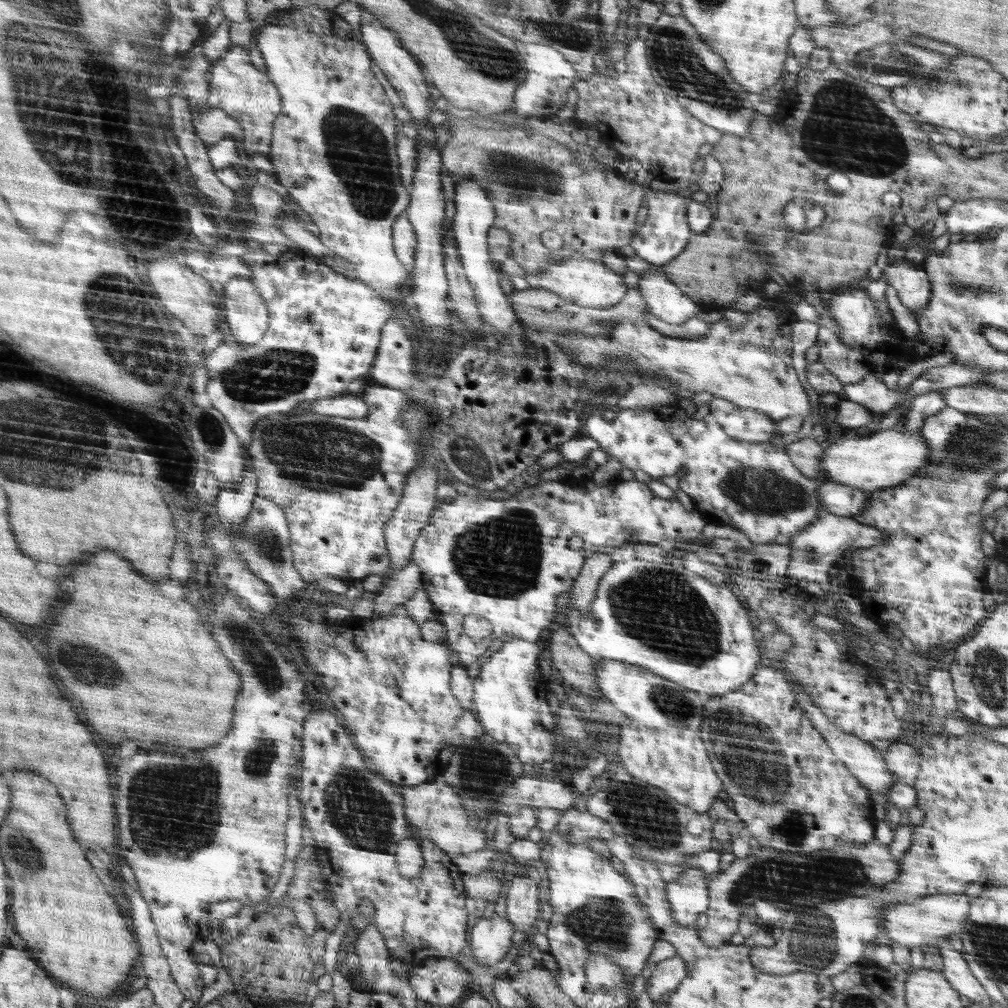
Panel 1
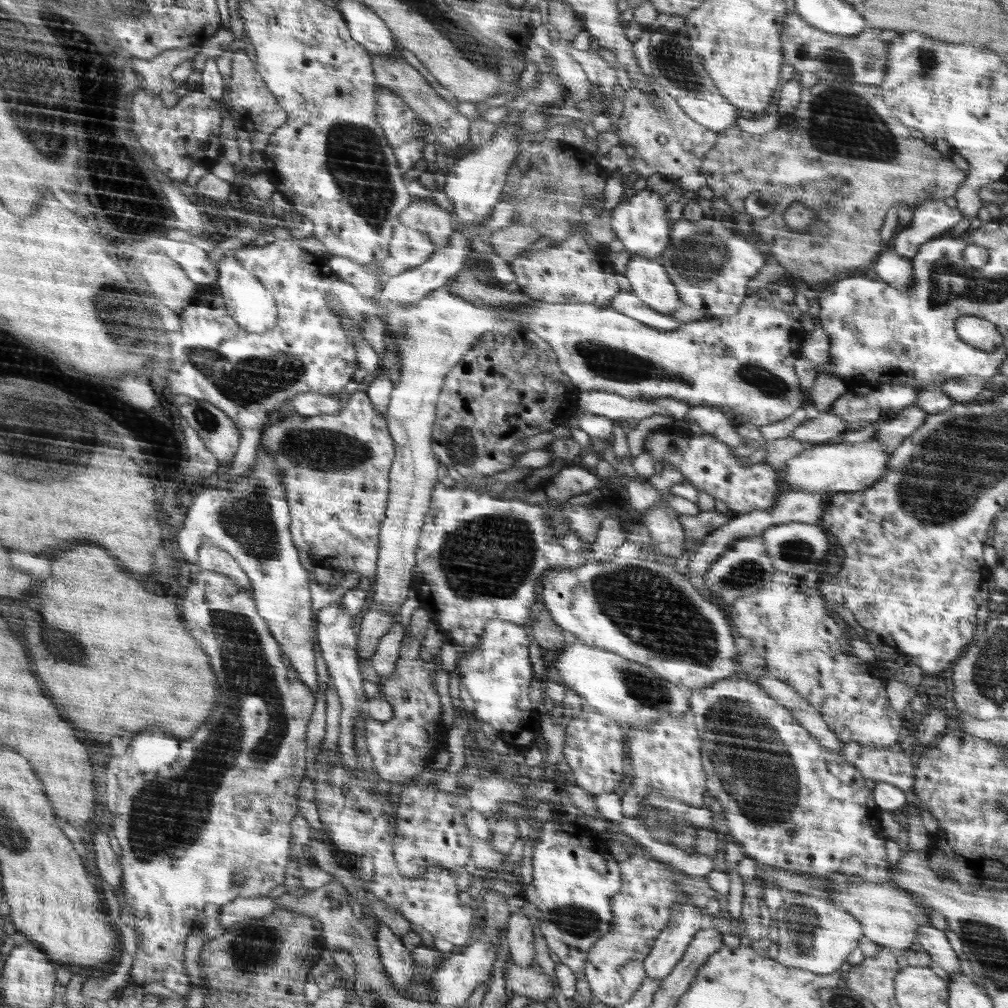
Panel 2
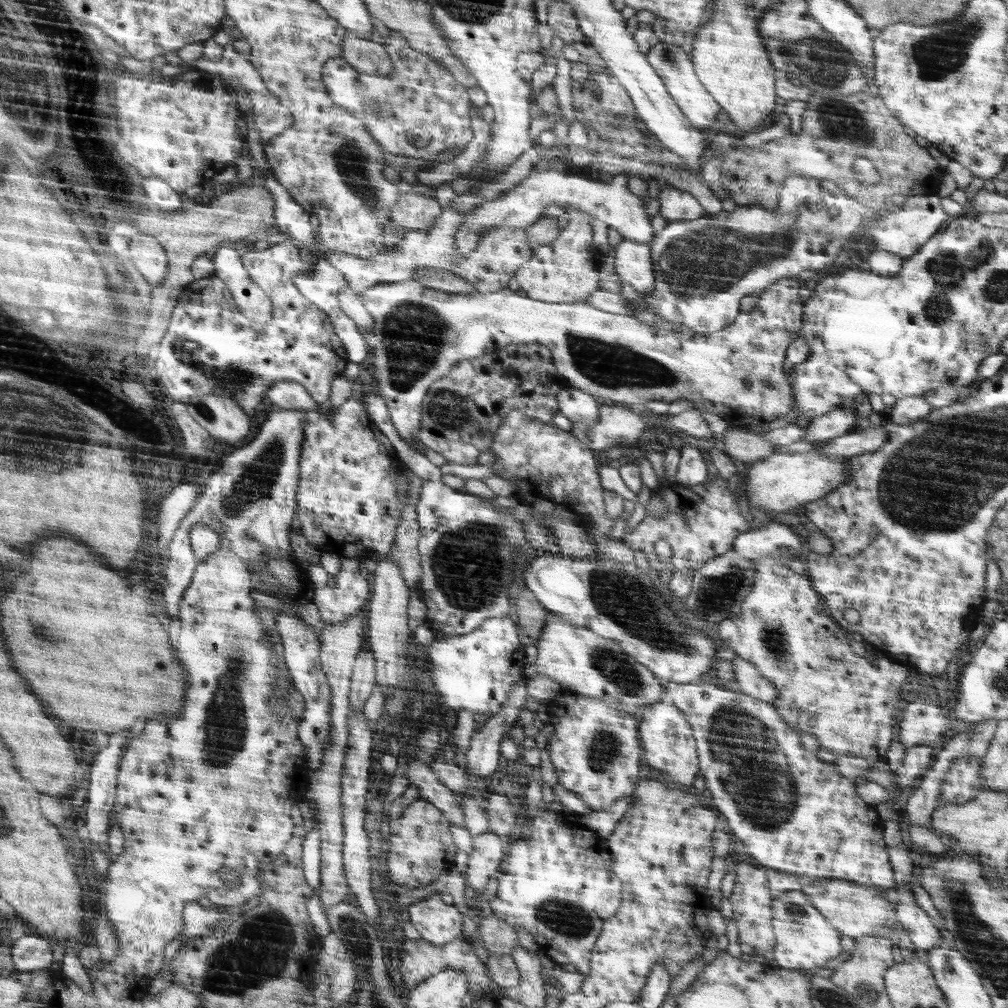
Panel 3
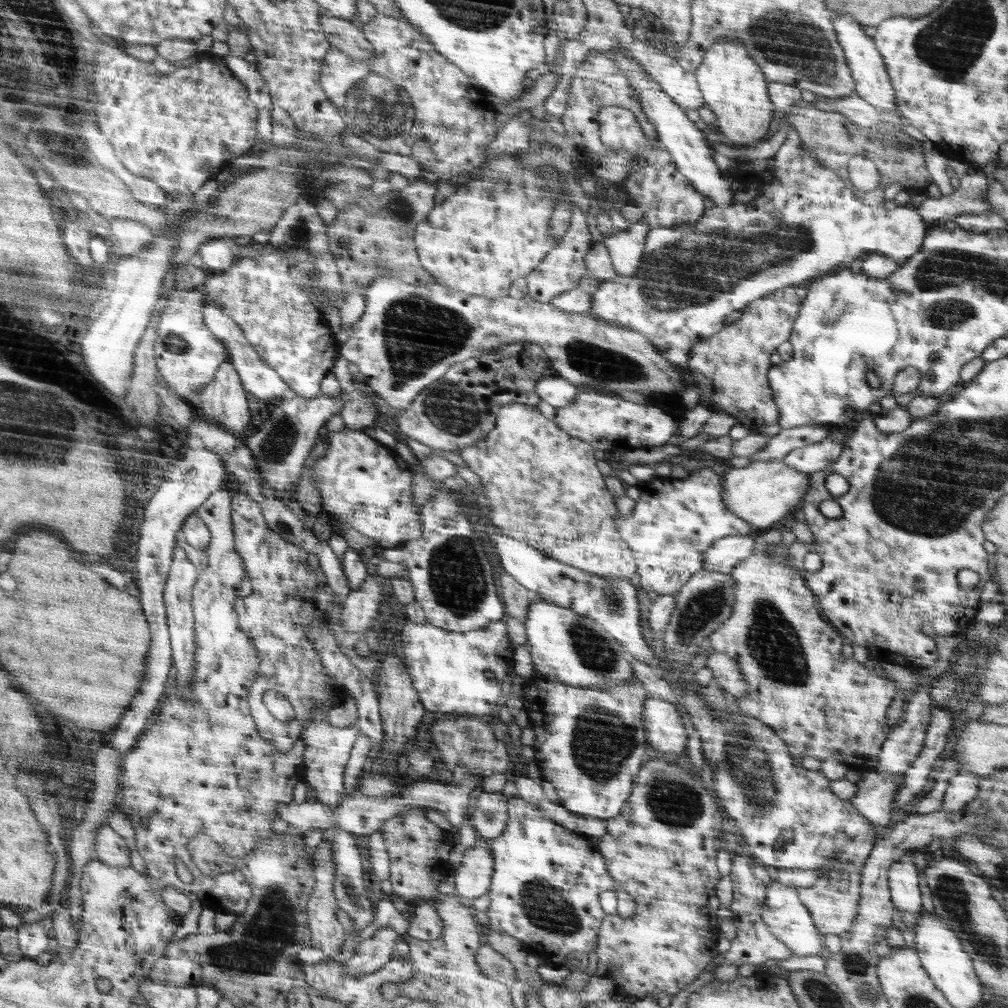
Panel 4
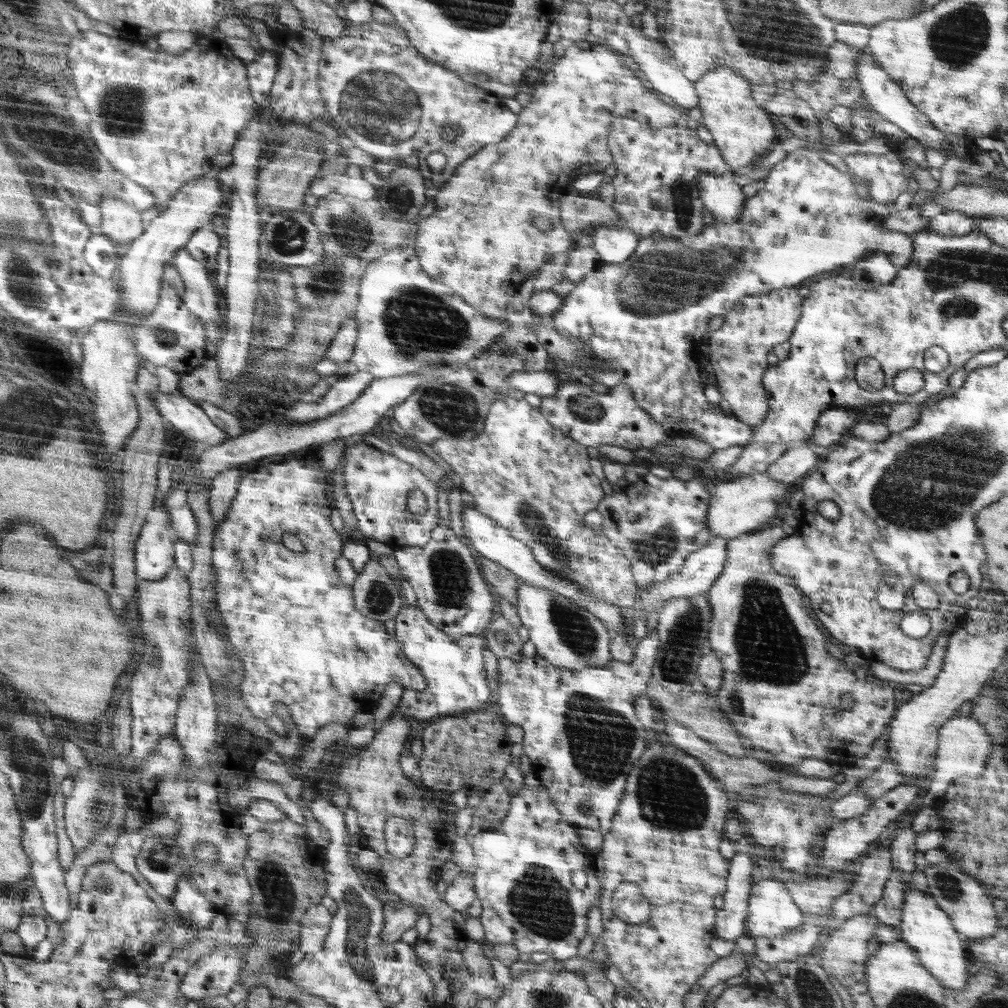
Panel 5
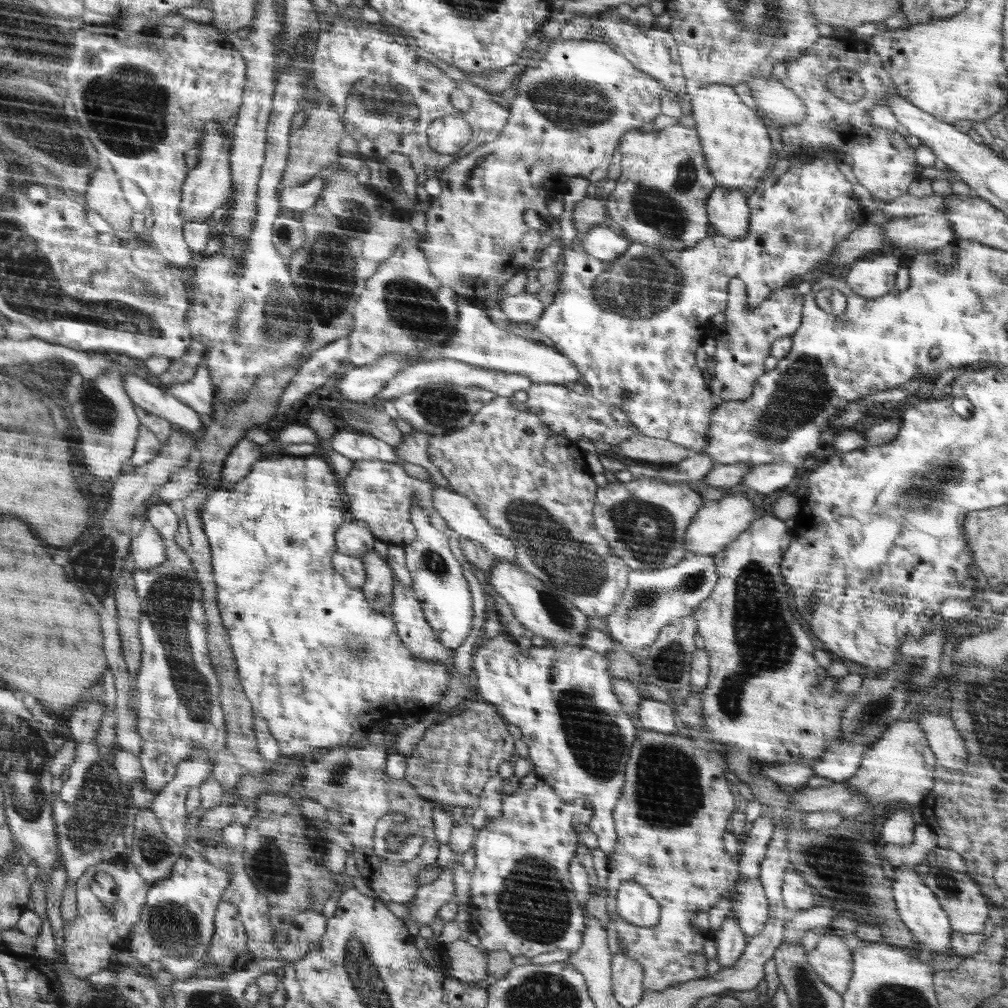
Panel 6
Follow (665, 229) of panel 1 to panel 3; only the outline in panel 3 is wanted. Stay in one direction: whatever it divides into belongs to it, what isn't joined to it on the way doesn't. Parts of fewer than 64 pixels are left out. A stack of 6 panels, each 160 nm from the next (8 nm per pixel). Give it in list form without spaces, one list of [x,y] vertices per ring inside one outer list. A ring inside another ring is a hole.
[[[553,169],[537,170],[530,172],[522,179],[514,189],[500,193],[493,201],[478,204],[477,207],[467,213],[461,228],[457,230],[456,246],[459,253],[467,253],[476,248],[479,236],[489,228],[504,225],[512,228],[530,226],[534,221],[542,217],[544,208],[556,204],[560,207],[575,206],[578,210],[590,214],[593,218],[602,220],[609,228],[614,228],[624,239],[644,243],[649,242],[656,234],[652,230],[650,216],[646,213],[646,205],[641,197],[634,195],[628,189],[628,176],[616,175],[610,182],[599,179],[590,179],[586,175],[577,175],[576,170],[566,174]]]

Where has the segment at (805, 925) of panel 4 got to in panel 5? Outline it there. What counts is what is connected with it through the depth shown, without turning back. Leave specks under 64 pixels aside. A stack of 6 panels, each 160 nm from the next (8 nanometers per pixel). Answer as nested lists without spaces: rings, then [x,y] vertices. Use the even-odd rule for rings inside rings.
[[[779,875],[776,878],[764,879],[752,886],[747,913],[748,918],[745,922],[747,933],[751,933],[753,929],[766,937],[790,933],[793,928],[803,925],[804,922],[803,912],[792,900],[787,884],[779,879]]]

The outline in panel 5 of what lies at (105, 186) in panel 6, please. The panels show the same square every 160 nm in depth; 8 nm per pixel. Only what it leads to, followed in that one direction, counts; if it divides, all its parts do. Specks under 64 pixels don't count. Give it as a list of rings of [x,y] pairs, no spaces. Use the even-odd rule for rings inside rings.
[[[108,193],[100,207],[104,212],[99,230],[114,240],[133,243],[146,232],[147,224],[142,220],[142,214],[122,198]]]

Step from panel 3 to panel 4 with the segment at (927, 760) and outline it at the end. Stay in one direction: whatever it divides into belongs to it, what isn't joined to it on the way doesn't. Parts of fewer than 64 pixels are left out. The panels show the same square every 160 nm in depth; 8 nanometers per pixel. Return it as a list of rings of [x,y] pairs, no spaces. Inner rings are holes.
[[[876,770],[861,773],[858,790],[851,798],[852,806],[879,829],[887,828],[894,813],[893,796],[901,787],[905,775],[880,776]]]

